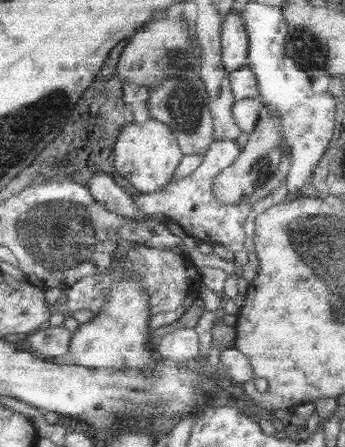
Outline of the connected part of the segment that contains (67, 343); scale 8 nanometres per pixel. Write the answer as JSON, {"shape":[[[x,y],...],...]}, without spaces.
{"shape":[[[44,326],[28,341],[37,357],[52,360],[69,353],[73,336],[74,333],[65,327]]]}

